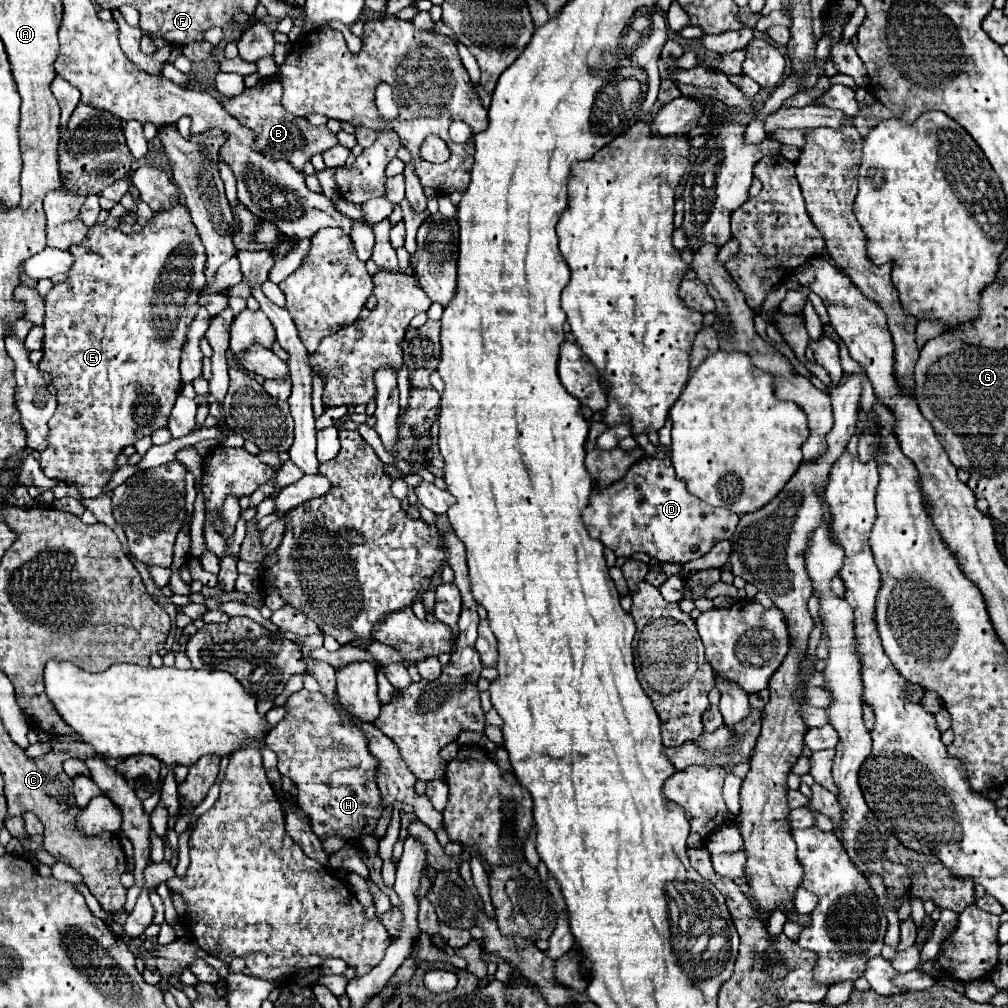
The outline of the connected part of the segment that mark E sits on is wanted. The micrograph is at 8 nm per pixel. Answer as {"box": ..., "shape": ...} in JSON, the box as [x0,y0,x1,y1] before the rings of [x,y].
{"box":[39,204,207,498],"shape":[[[177,204],[171,212],[155,212],[151,222],[141,232],[123,234],[115,228],[103,228],[103,226],[91,226],[89,236],[85,238],[85,244],[73,244],[69,252],[75,256],[73,268],[67,272],[67,280],[61,284],[55,284],[51,292],[45,298],[45,342],[43,342],[43,360],[39,368],[43,372],[49,372],[53,386],[57,388],[57,410],[53,418],[49,420],[49,448],[43,450],[41,456],[41,468],[47,478],[55,478],[59,482],[75,484],[81,492],[81,498],[97,498],[107,494],[107,484],[111,482],[111,476],[115,474],[117,456],[121,450],[129,444],[135,444],[143,436],[151,436],[157,428],[167,426],[167,418],[171,414],[171,408],[175,404],[175,398],[179,394],[179,364],[181,364],[181,350],[187,342],[187,326],[197,316],[199,304],[199,292],[207,286],[205,282],[205,246],[201,244],[201,238],[197,236],[197,228],[191,222],[189,210],[185,204]]]}

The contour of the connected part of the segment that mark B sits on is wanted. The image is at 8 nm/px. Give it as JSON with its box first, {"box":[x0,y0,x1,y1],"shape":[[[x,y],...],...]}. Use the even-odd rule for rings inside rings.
{"box":[223,80,337,170],"shape":[[[263,80],[251,90],[243,90],[235,98],[225,98],[223,108],[237,118],[243,126],[251,128],[257,134],[257,146],[273,156],[291,162],[297,170],[303,170],[305,162],[311,160],[313,154],[325,152],[337,144],[337,136],[327,126],[311,126],[305,118],[289,114],[281,106],[281,82],[279,80]]]}

